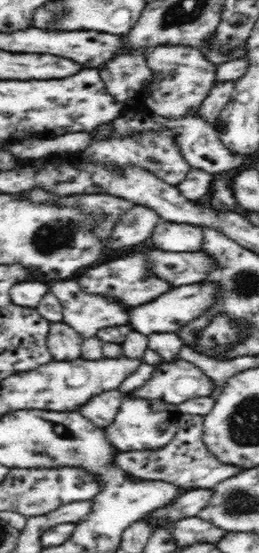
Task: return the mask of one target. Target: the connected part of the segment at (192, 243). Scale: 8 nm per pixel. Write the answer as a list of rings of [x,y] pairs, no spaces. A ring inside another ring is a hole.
[[[162,222],[153,230],[154,244],[172,252],[198,252],[203,242],[203,229],[186,223]]]

